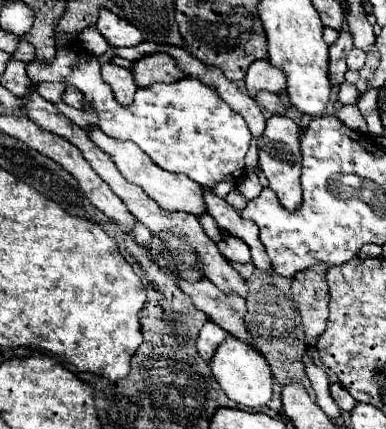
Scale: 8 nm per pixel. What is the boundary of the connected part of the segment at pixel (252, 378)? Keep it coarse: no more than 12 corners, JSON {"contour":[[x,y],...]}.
{"contour":[[225,338],[209,362],[225,396],[259,408],[275,378],[261,352]]}

